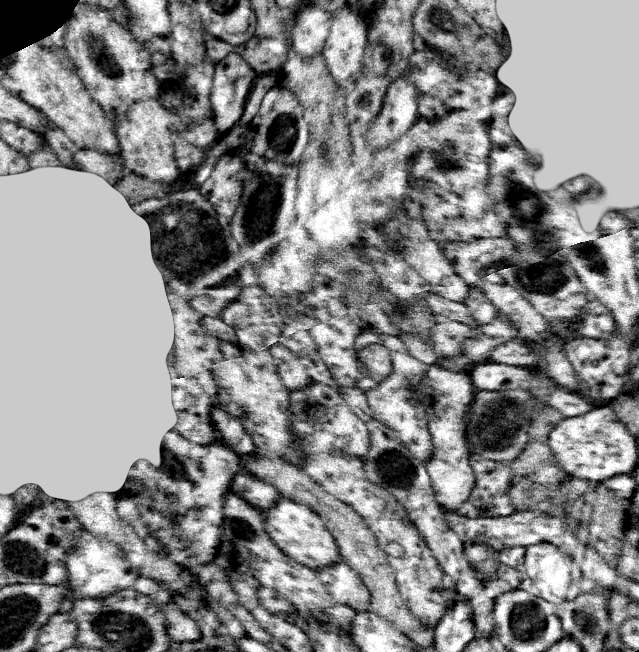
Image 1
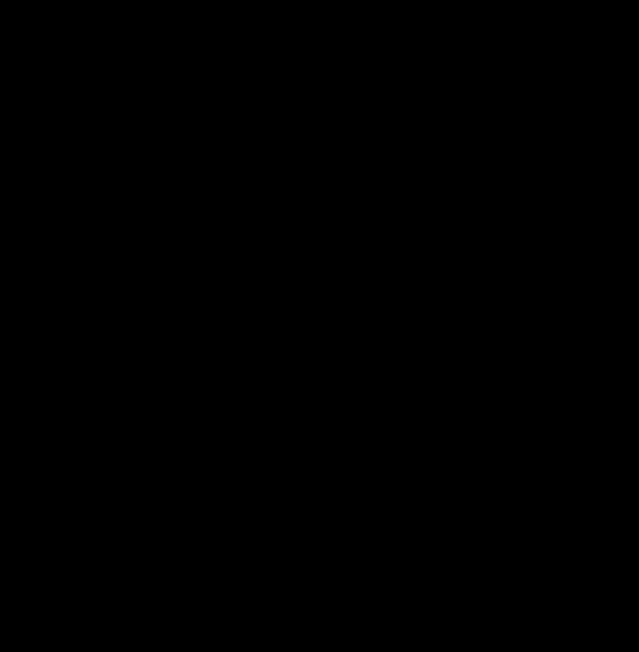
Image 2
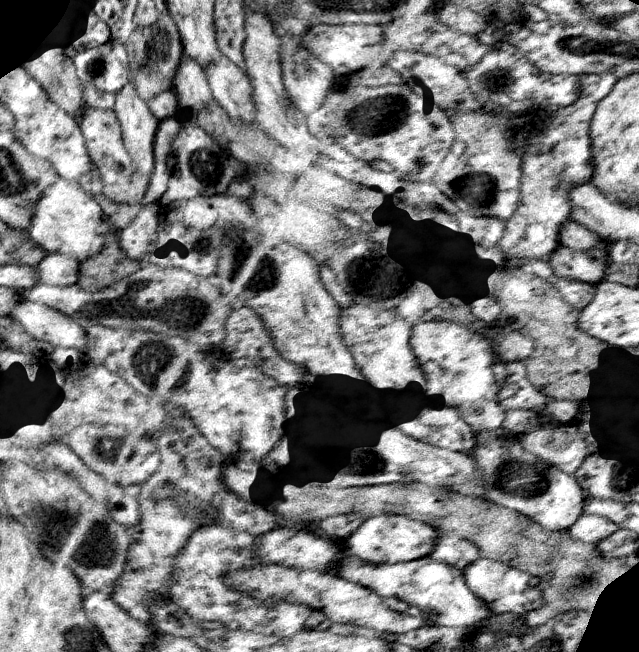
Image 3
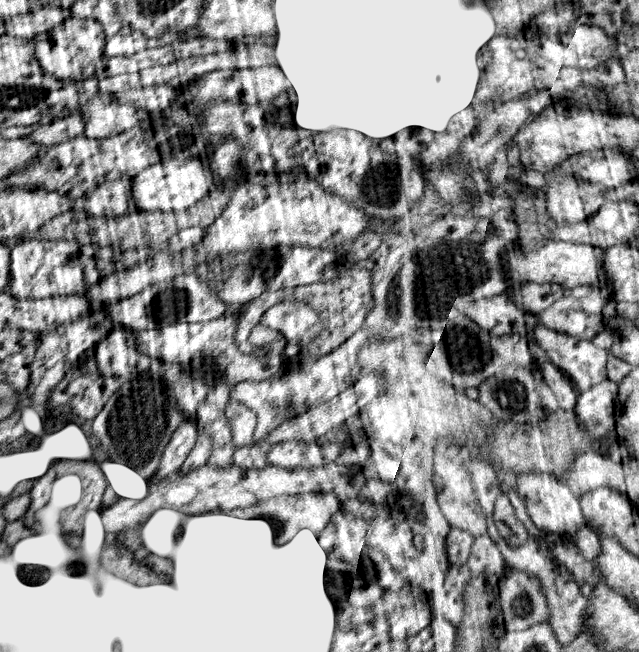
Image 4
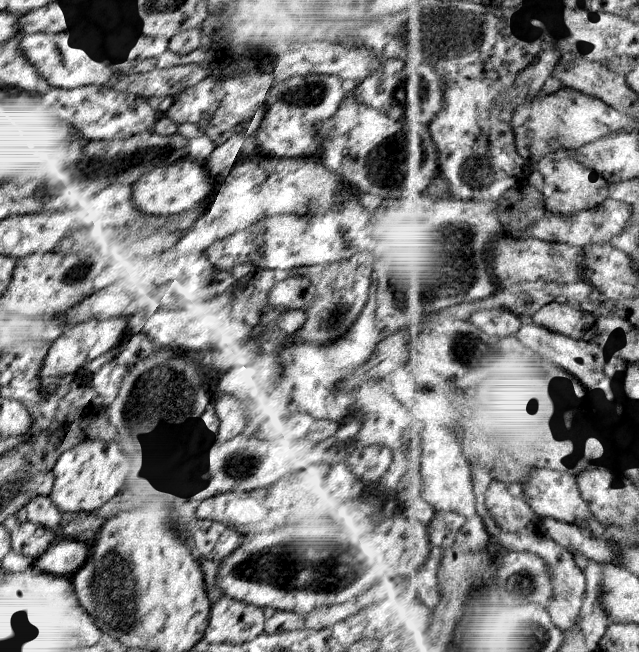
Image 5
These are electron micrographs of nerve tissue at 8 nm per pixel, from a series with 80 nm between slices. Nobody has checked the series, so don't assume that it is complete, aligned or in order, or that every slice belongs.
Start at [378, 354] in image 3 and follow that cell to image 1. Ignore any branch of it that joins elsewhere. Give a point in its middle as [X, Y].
[396, 403]

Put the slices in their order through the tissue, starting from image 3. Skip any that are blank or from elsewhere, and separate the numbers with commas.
3, 1, 4, 5

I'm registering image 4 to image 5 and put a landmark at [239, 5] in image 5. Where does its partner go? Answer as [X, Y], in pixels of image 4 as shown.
[245, 0]

